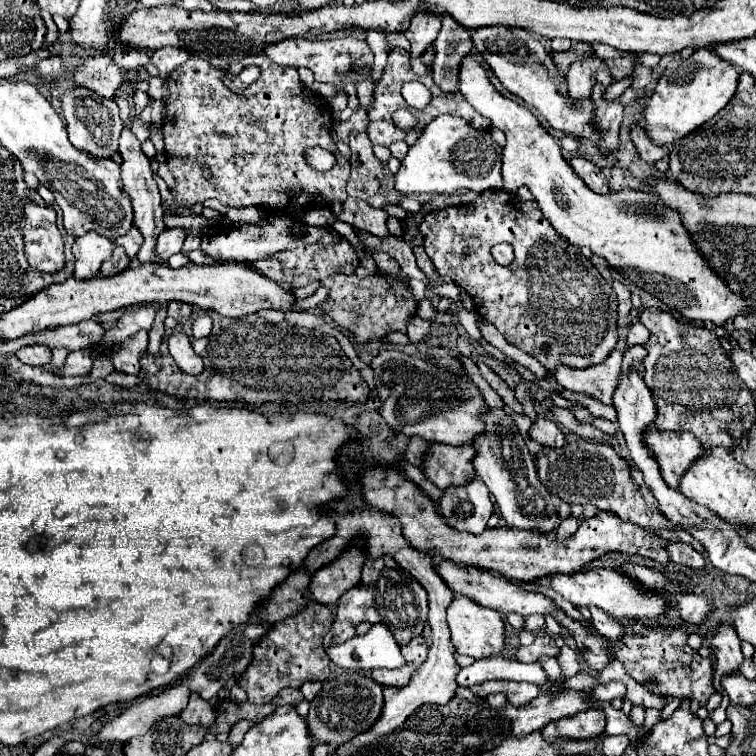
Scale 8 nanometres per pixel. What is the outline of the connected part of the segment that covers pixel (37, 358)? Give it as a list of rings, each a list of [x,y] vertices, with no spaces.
[[[32,344],[26,348],[20,348],[18,352],[14,352],[14,356],[30,366],[46,366],[52,360],[52,350],[44,344]]]

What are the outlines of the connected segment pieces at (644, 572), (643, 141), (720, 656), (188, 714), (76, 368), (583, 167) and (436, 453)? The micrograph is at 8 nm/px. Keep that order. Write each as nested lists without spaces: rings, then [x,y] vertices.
[[[626,564],[626,566],[622,568],[622,572],[626,572],[628,576],[638,578],[642,584],[646,584],[646,586],[650,586],[650,588],[662,590],[662,588],[666,586],[666,578],[664,578],[662,572],[648,570],[648,568],[644,568],[644,566],[630,566],[630,564]]]
[[[640,126],[630,128],[630,138],[638,150],[638,156],[650,164],[654,164],[654,162],[658,162],[670,154],[670,150],[666,146],[652,144],[650,138],[644,134],[644,128],[640,128]]]
[[[728,624],[720,626],[712,638],[712,652],[716,658],[716,670],[714,670],[714,678],[712,684],[716,688],[716,692],[720,692],[724,698],[724,688],[720,686],[720,680],[728,674],[738,672],[744,656],[740,652],[740,638],[736,634],[736,630]]]
[[[190,696],[190,704],[182,710],[180,718],[186,724],[210,726],[216,720],[216,710],[206,700],[202,700],[200,696]]]
[[[78,350],[78,352],[70,352],[64,364],[54,370],[54,374],[56,376],[86,376],[90,368],[92,368],[92,358],[88,356],[86,350]]]
[[[572,156],[572,158],[568,158],[568,164],[570,164],[572,170],[584,180],[584,184],[586,184],[590,190],[594,190],[594,192],[598,192],[598,194],[610,192],[610,190],[608,190],[608,180],[606,180],[606,176],[604,176],[602,170],[600,170],[598,166],[594,166],[590,160],[586,160],[586,158],[582,158],[582,156]]]
[[[432,444],[424,460],[426,478],[442,490],[450,486],[464,486],[476,478],[476,470],[472,466],[474,456],[476,456],[474,448],[468,444],[466,446]]]

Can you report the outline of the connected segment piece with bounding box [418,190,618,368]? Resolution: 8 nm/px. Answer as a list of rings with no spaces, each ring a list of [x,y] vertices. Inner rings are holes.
[[[502,190],[482,192],[474,202],[426,214],[418,228],[424,236],[424,250],[430,256],[436,272],[440,276],[452,278],[466,294],[472,296],[476,314],[482,320],[492,322],[510,344],[522,348],[524,352],[534,352],[540,342],[548,344],[550,350],[546,352],[546,360],[542,360],[542,356],[538,358],[544,366],[554,364],[554,360],[562,360],[564,364],[576,368],[588,368],[606,360],[608,354],[614,350],[618,340],[618,302],[612,286],[600,276],[594,264],[582,256],[578,246],[572,246],[552,230],[550,222],[542,216],[534,200],[522,202],[516,194]],[[498,242],[508,242],[514,246],[516,258],[512,260],[512,264],[500,266],[494,262],[490,248]],[[464,244],[472,246],[470,254],[462,252]]]

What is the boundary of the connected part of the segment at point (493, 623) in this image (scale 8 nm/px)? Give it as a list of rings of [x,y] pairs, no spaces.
[[[458,596],[452,600],[452,604],[448,606],[448,626],[452,632],[452,642],[456,646],[458,654],[464,656],[472,656],[476,660],[480,658],[488,658],[488,656],[496,656],[504,650],[504,640],[506,640],[506,630],[504,630],[504,620],[498,612],[490,610],[490,608],[482,608],[478,604],[474,604],[470,598]]]

